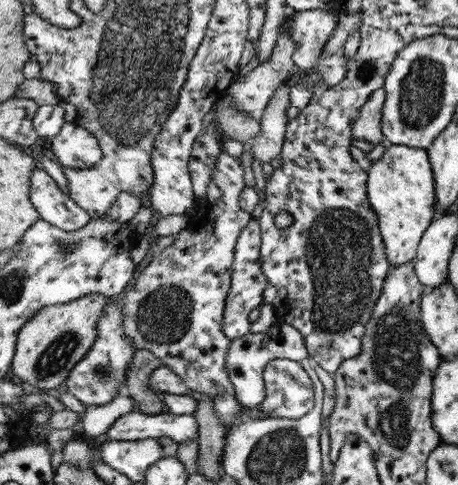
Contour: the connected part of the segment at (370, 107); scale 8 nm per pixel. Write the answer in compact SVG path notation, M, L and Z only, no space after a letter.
M379 89L362 106L361 117L357 118L356 128L354 129L354 139L369 142L371 145L380 145L384 138L381 130L385 106L385 91Z

